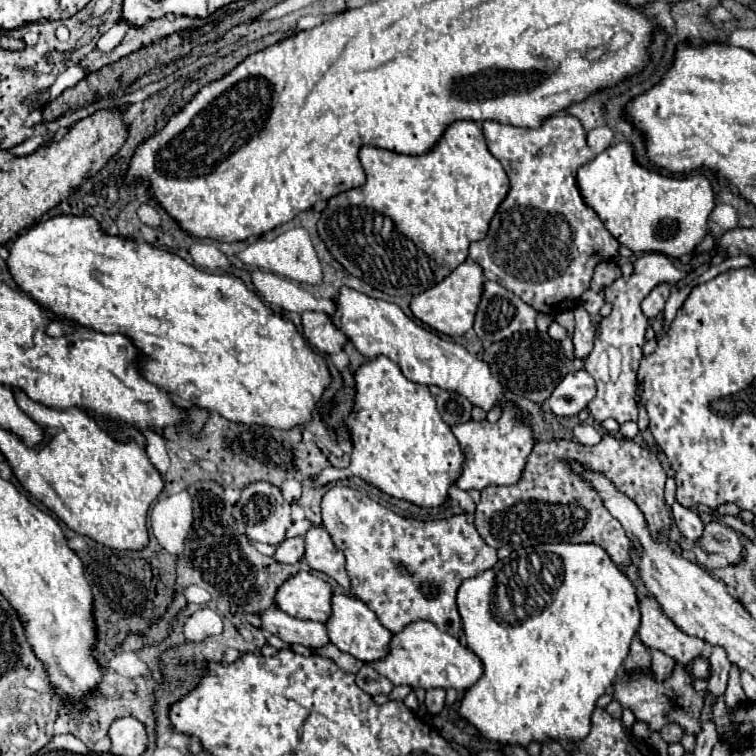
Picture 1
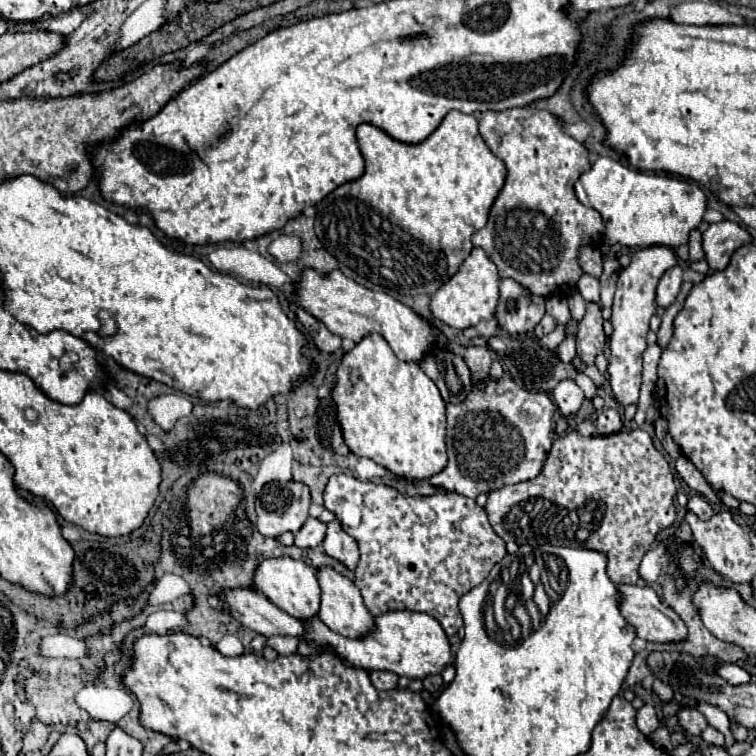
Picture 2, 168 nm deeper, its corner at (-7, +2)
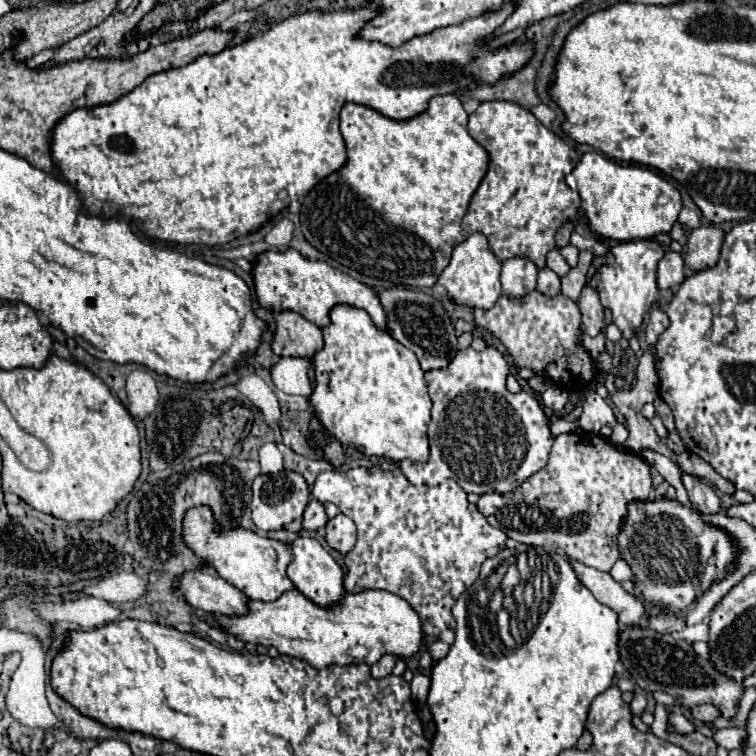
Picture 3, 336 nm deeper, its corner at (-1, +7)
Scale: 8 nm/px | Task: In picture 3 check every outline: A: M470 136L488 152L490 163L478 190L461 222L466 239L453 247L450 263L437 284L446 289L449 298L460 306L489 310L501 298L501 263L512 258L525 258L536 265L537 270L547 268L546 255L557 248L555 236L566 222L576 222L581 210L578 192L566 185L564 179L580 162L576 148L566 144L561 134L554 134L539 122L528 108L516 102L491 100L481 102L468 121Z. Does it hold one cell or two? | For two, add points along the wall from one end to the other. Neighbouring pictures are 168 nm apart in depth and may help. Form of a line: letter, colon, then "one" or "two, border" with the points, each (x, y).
A: two, border (466, 238), (474, 232), (480, 233), (485, 238), (489, 251), (501, 262)

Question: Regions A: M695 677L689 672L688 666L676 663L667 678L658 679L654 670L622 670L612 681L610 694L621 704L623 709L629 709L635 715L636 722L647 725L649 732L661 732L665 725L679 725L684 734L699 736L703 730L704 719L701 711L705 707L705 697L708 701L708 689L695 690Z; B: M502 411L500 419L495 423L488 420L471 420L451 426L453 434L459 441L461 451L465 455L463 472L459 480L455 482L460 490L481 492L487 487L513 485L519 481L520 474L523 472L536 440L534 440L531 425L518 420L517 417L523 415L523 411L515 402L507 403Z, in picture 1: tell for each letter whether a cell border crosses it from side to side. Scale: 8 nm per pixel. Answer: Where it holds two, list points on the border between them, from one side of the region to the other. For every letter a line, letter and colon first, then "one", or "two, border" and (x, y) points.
A: one
B: one

